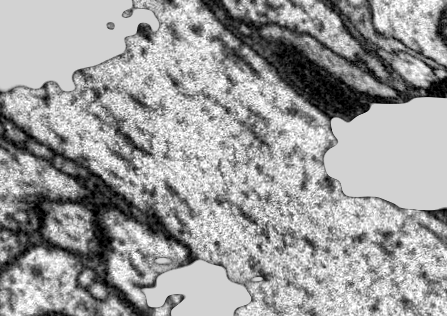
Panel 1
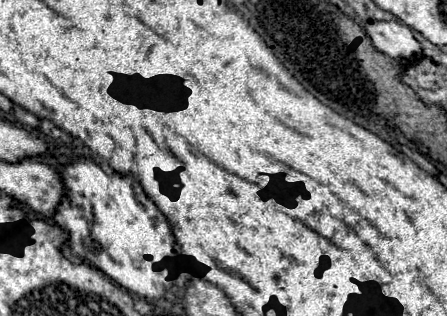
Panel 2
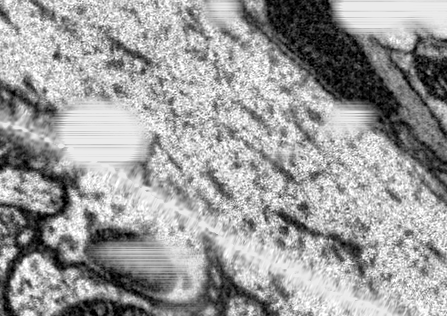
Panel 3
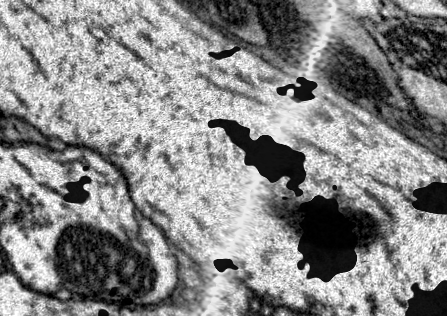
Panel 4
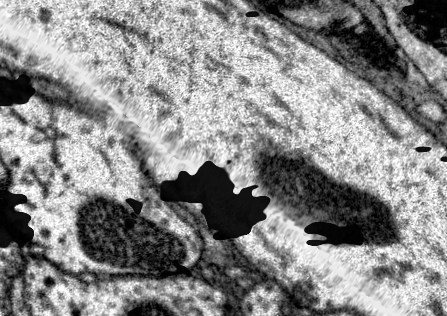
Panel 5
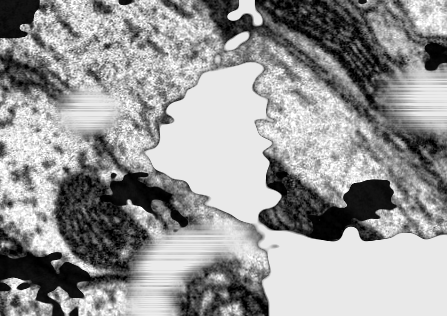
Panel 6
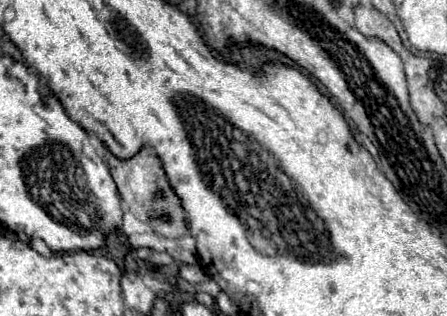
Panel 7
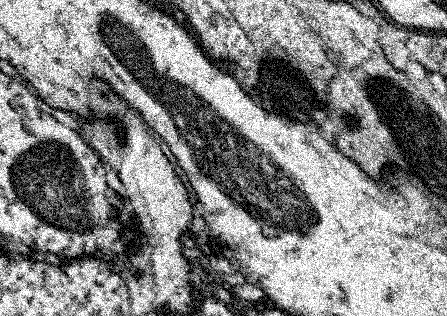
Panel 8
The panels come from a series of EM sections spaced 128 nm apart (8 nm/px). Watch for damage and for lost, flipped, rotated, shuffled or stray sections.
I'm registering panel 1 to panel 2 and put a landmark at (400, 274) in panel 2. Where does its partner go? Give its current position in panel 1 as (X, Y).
(397, 304)

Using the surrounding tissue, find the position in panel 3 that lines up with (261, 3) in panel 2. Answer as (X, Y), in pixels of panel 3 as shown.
(271, 10)

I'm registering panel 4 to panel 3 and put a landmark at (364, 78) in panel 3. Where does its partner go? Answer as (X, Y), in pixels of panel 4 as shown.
(346, 61)

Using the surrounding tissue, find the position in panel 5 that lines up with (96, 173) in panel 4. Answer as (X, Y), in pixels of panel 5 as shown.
(125, 159)

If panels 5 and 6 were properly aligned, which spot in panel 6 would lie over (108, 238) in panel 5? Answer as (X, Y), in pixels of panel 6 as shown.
(89, 236)

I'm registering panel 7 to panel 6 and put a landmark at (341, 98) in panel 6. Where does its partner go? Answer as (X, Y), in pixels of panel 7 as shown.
(331, 100)

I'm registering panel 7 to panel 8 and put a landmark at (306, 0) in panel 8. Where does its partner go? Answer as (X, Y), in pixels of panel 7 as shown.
(328, 21)

